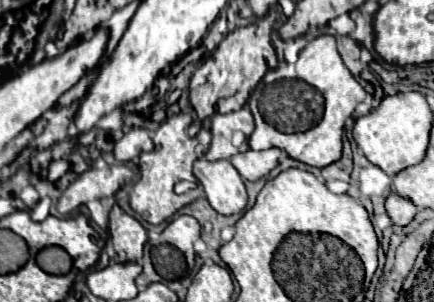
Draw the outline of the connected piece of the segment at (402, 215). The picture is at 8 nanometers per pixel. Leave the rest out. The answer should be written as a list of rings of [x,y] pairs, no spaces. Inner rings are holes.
[[[392,192],[392,194],[386,198],[386,212],[388,212],[388,216],[392,218],[394,224],[406,226],[406,224],[412,222],[414,214],[418,212],[418,208],[412,204],[410,198],[404,198],[404,196]]]

